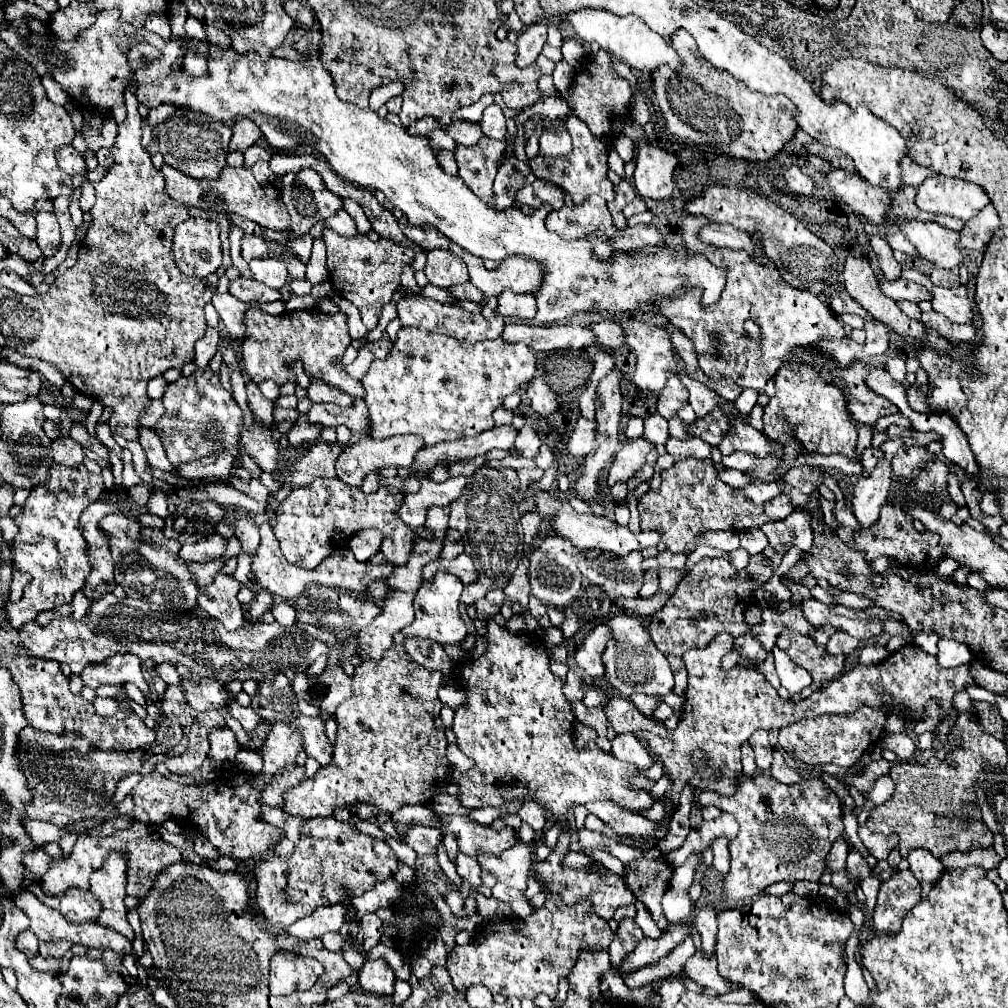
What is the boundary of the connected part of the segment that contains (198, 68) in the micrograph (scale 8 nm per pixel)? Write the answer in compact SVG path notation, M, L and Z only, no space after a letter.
M187 57L185 59L185 71L193 75L201 75L207 71L207 61L203 57Z

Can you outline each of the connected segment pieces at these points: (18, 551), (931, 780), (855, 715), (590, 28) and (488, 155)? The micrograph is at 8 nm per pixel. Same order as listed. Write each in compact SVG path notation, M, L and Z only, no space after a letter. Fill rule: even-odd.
M53 463L49 473L49 485L33 489L23 505L23 511L15 517L15 525L19 527L19 533L13 539L15 569L31 573L33 579L31 585L25 587L21 601L5 605L7 621L13 629L21 629L25 623L35 621L41 611L71 603L73 593L85 585L85 579L91 573L85 557L85 539L79 529L79 515L87 505L103 497L103 479L101 475L89 473L85 465L65 467Z
M969 713L959 714L949 739L953 737L963 741L961 749L947 755L947 759L955 759L957 767L951 767L949 761L941 763L937 757L931 757L925 763L893 765L889 775L895 783L895 793L883 805L873 807L867 819L867 827L873 833L899 833L899 853L903 859L907 859L907 855L919 847L933 853L933 857L943 857L951 851L969 851L993 845L993 833L981 819L973 785L979 781L985 789L991 789L995 785L995 777L997 785L1001 779L1005 779L1005 775L999 771L1007 765L1005 743L981 733L981 727ZM981 761L989 761L993 771L985 771Z
M861 705L857 711L847 715L821 715L815 719L801 719L779 731L779 745L789 755L805 763L833 763L839 767L851 767L871 745L879 741L879 727L883 729L883 725L885 713L881 709Z
M583 9L583 11L569 13L567 23L573 27L575 35L581 41L597 41L601 49L609 49L611 57L625 61L633 69L653 73L661 65L669 65L671 69L677 69L681 65L681 57L673 49L671 41L661 37L659 33L651 31L645 25L645 21L641 17L637 17L637 15L619 17L619 15L613 15L609 11L601 11L601 9Z
M488 137L488 150L481 149L480 145L474 145L469 147L463 147L463 145L457 145L455 147L455 159L457 159L457 165L459 165L459 173L461 173L461 179L467 183L467 187L489 207L495 209L495 193L493 193L493 179L495 179L495 173L498 171L497 161L502 157L506 148L505 141L495 140Z

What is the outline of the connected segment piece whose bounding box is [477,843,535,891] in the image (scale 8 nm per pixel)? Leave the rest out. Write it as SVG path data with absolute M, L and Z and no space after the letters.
M517 843L501 857L477 857L477 863L483 869L489 869L501 883L525 891L529 873L533 871L535 863L535 847L527 843Z

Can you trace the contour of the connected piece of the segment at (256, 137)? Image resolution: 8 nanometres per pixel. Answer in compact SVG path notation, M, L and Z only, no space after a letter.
M237 119L233 125L233 137L231 137L231 151L245 151L251 145L259 143L263 139L261 129L251 119Z

